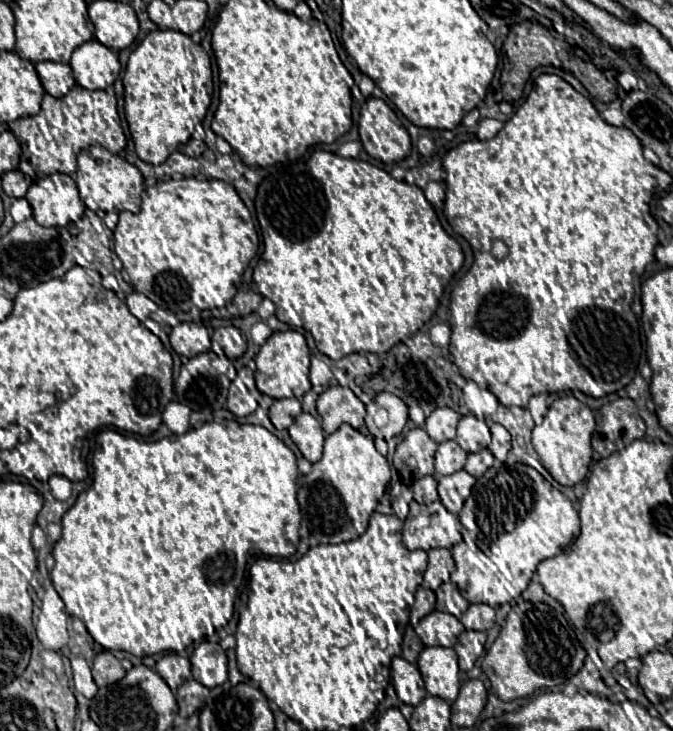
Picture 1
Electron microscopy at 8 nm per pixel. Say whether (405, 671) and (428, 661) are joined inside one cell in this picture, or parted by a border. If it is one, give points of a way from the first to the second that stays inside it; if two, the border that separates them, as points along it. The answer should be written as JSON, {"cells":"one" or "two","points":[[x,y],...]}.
{"cells":"two","points":[[416,664],[419,667],[419,670],[421,671],[421,676],[423,677],[425,688],[427,689],[428,695]]}

